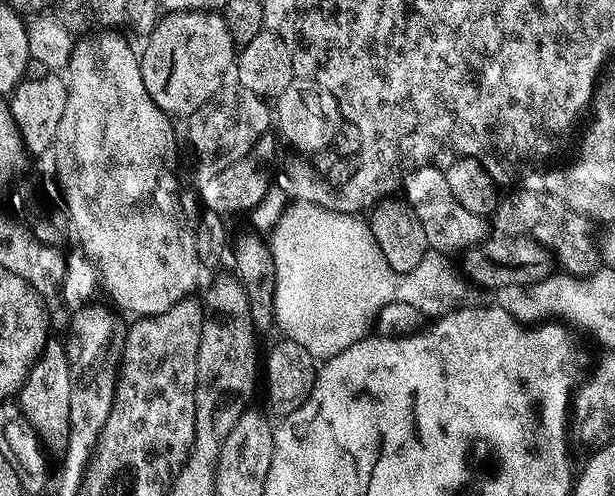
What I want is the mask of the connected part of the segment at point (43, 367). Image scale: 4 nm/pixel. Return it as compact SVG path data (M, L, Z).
M49 339L40 352L40 357L18 394L20 411L28 422L29 428L43 444L48 444L56 451L63 451L68 446L70 431L70 367L68 351L63 340Z

